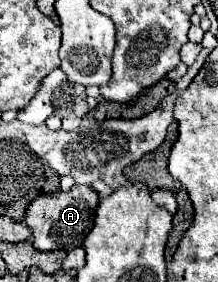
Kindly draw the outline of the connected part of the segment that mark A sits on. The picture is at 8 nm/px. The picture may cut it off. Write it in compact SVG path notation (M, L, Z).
M74 183L70 191L60 189L34 199L24 213L26 217L22 219L22 223L26 223L32 229L34 249L46 253L46 251L58 251L58 249L72 251L74 247L82 247L86 235L94 227L98 201L100 197L92 189L92 185L78 185L78 183Z

